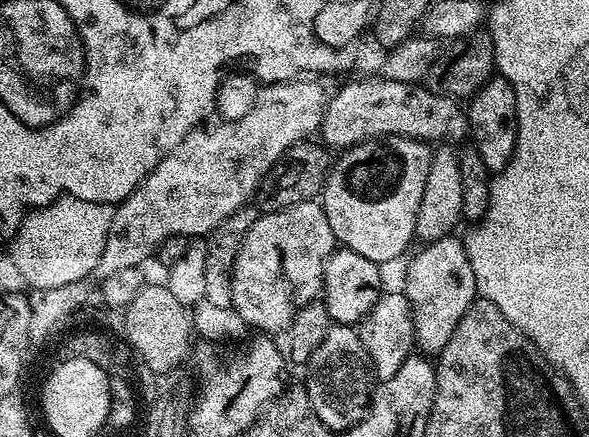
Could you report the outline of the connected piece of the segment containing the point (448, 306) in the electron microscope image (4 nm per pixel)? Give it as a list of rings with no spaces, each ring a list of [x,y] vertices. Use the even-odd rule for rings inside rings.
[[[450,236],[450,243],[444,245],[444,267],[434,267],[434,277],[428,277],[428,283],[424,285],[426,287],[420,287],[420,299],[416,299],[420,303],[410,303],[416,336],[415,348],[424,355],[439,355],[442,347],[450,343],[450,335],[454,335],[458,319],[466,315],[478,296],[474,271],[459,236]]]

